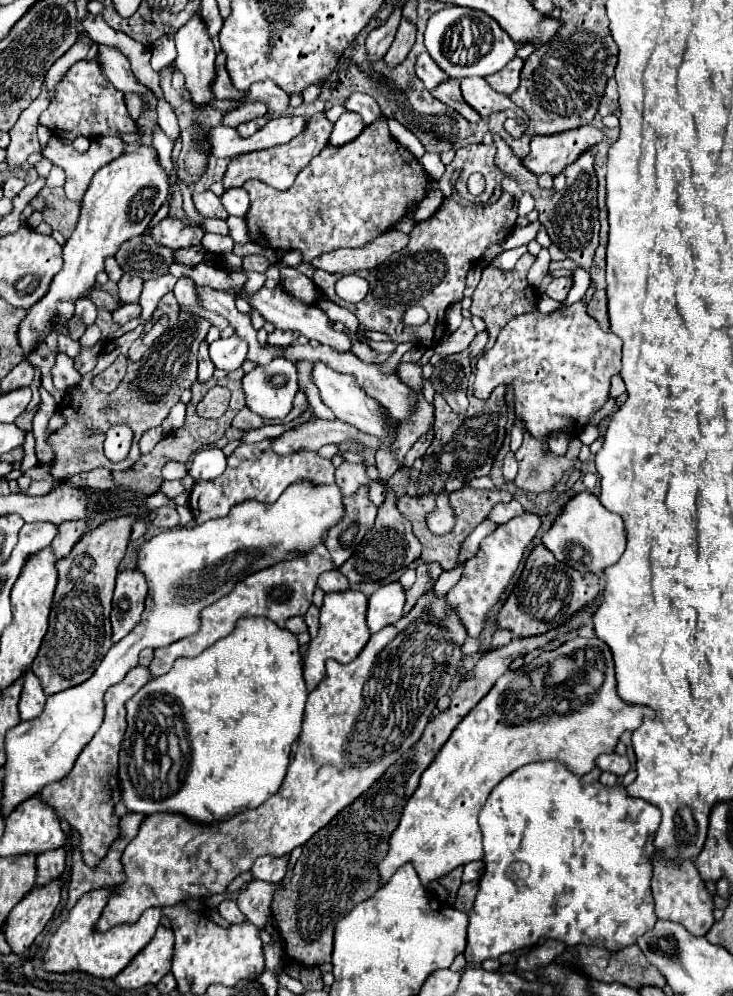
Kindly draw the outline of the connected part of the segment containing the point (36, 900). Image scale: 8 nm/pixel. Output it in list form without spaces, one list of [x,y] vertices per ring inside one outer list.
[[[55,879],[55,883],[49,883],[47,887],[35,887],[35,891],[31,891],[23,903],[17,903],[17,907],[11,909],[11,915],[7,915],[3,925],[3,935],[13,953],[21,955],[31,947],[35,937],[53,917],[59,901],[61,883]]]

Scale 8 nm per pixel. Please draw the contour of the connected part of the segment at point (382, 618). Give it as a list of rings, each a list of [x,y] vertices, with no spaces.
[[[389,583],[379,587],[367,601],[367,627],[369,633],[377,633],[383,627],[397,623],[401,619],[405,603],[405,591],[399,583]]]

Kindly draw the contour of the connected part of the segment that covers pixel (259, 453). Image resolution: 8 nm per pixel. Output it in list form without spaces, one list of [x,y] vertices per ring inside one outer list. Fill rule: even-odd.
[[[265,439],[255,445],[241,445],[235,449],[233,455],[227,457],[227,469],[221,477],[213,481],[199,481],[195,483],[191,491],[191,511],[195,515],[195,521],[201,525],[215,517],[225,517],[233,505],[239,505],[243,501],[255,499],[261,503],[275,503],[279,495],[293,483],[305,479],[311,485],[331,485],[335,467],[329,459],[321,459],[313,451],[297,451],[291,455],[277,455],[271,451],[271,441]]]

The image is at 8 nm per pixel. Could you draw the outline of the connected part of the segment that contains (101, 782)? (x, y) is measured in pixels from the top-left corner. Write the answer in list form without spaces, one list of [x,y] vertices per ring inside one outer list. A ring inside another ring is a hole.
[[[137,665],[127,673],[127,677],[109,687],[105,693],[105,717],[99,727],[99,731],[93,735],[93,739],[83,747],[79,753],[71,773],[53,785],[47,785],[41,793],[39,799],[53,807],[57,813],[57,819],[67,821],[71,829],[79,833],[79,849],[83,855],[83,861],[89,867],[95,867],[109,851],[111,843],[119,839],[119,817],[115,815],[115,805],[121,799],[121,789],[119,789],[119,779],[117,779],[117,767],[119,767],[119,749],[121,741],[127,729],[125,723],[125,703],[149,681],[149,671],[147,667]]]

